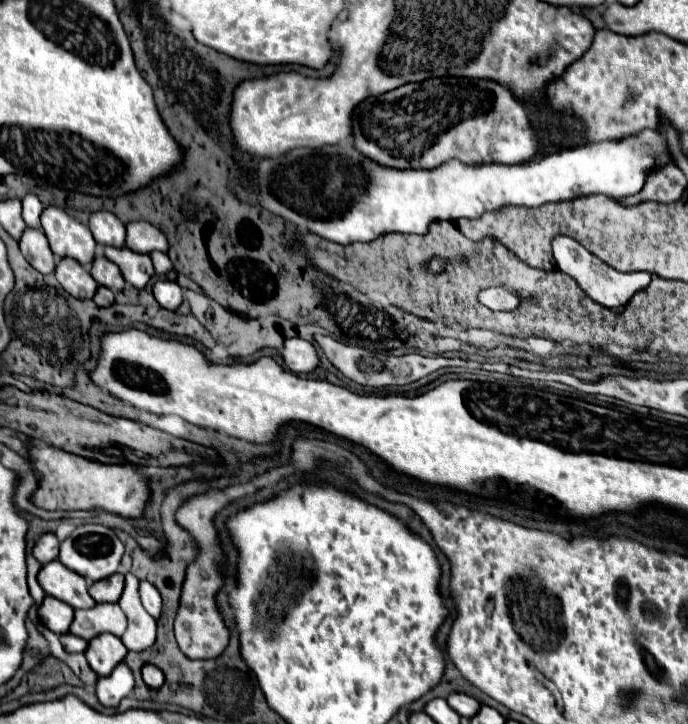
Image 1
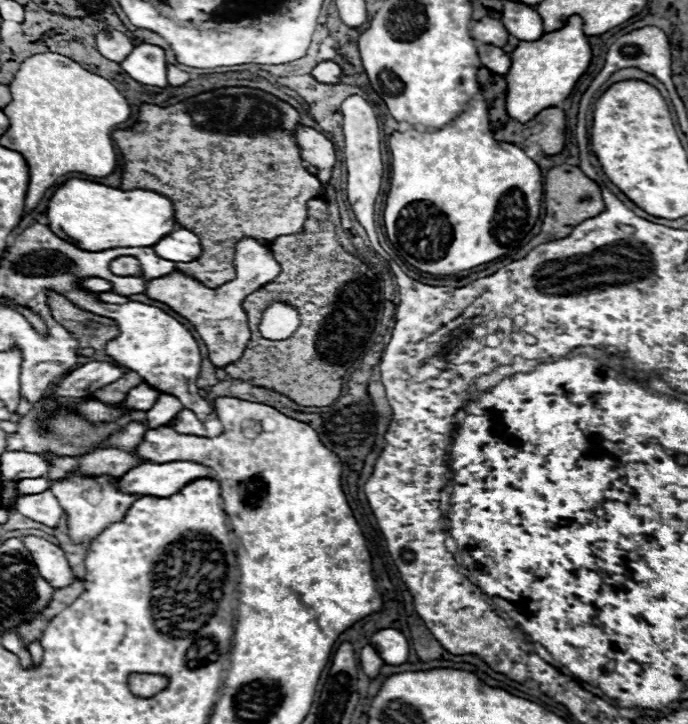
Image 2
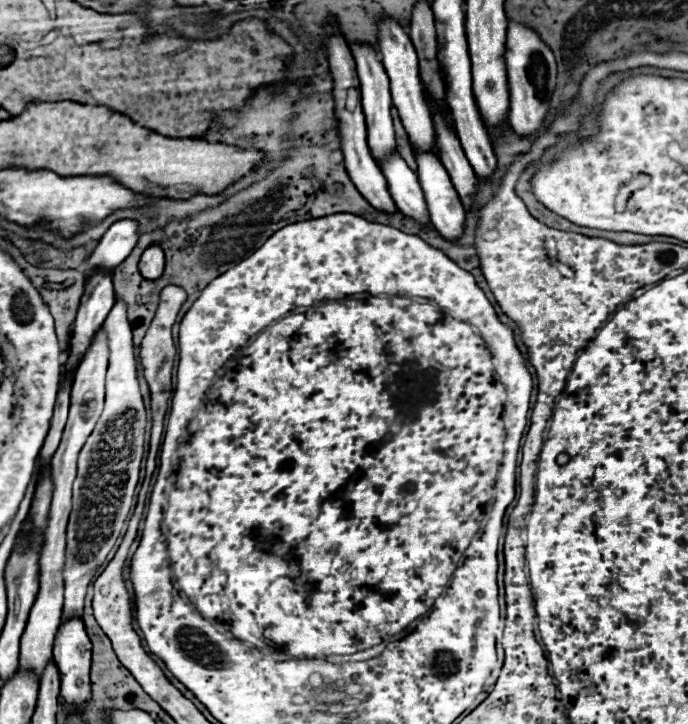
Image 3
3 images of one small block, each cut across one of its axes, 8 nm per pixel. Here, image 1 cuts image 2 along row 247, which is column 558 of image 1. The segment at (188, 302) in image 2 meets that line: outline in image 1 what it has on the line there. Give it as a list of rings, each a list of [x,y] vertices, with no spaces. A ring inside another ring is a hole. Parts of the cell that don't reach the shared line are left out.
[[[556,236],[554,238],[552,254],[554,254],[554,260],[558,264],[558,270],[572,276],[592,300],[596,300],[598,304],[602,304],[610,310],[616,310],[616,312],[620,308],[624,308],[626,302],[640,288],[646,288],[646,284],[650,282],[650,274],[646,274],[646,272],[616,272],[616,268],[604,264],[598,256],[592,256],[592,252],[588,252],[584,246],[576,244],[576,240],[572,240],[568,236]]]

